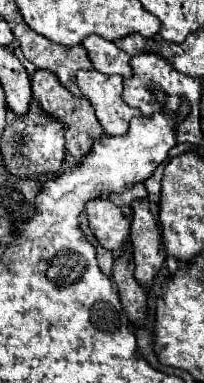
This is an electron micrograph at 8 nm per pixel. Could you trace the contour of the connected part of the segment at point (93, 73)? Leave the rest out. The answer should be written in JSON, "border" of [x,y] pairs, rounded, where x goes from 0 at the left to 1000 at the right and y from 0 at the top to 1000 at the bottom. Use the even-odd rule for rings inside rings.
{"border":[[[392,180],[373,191],[373,222],[402,248],[451,269],[461,295],[529,352],[608,352],[647,305],[686,290],[627,279],[598,264],[598,201],[500,196],[471,180]]]}

